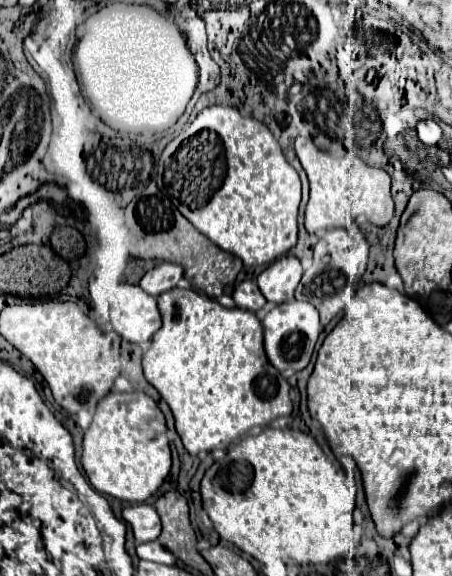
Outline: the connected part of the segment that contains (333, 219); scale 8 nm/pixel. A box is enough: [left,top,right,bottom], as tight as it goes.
[296,138,394,234]

